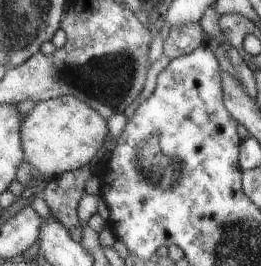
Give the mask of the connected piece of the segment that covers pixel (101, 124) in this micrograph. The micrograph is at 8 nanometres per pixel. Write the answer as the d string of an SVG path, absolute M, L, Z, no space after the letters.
M72 95L40 101L23 125L26 161L38 168L45 179L55 178L89 165L102 150L106 134L108 122L103 114L81 98Z

